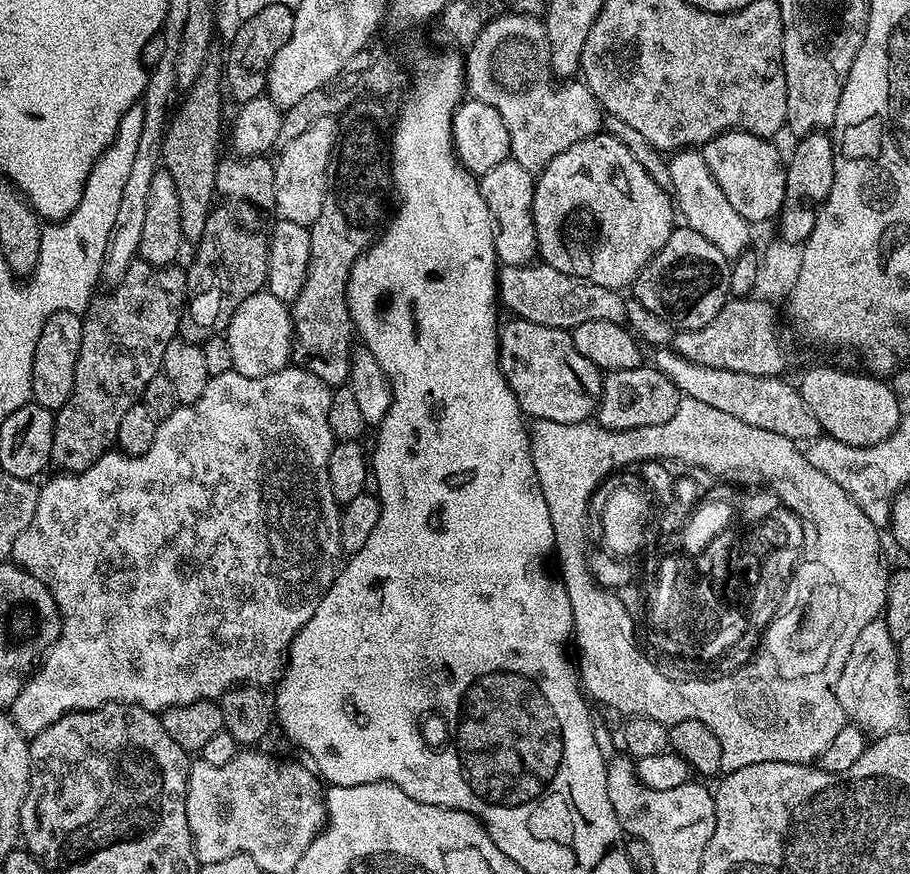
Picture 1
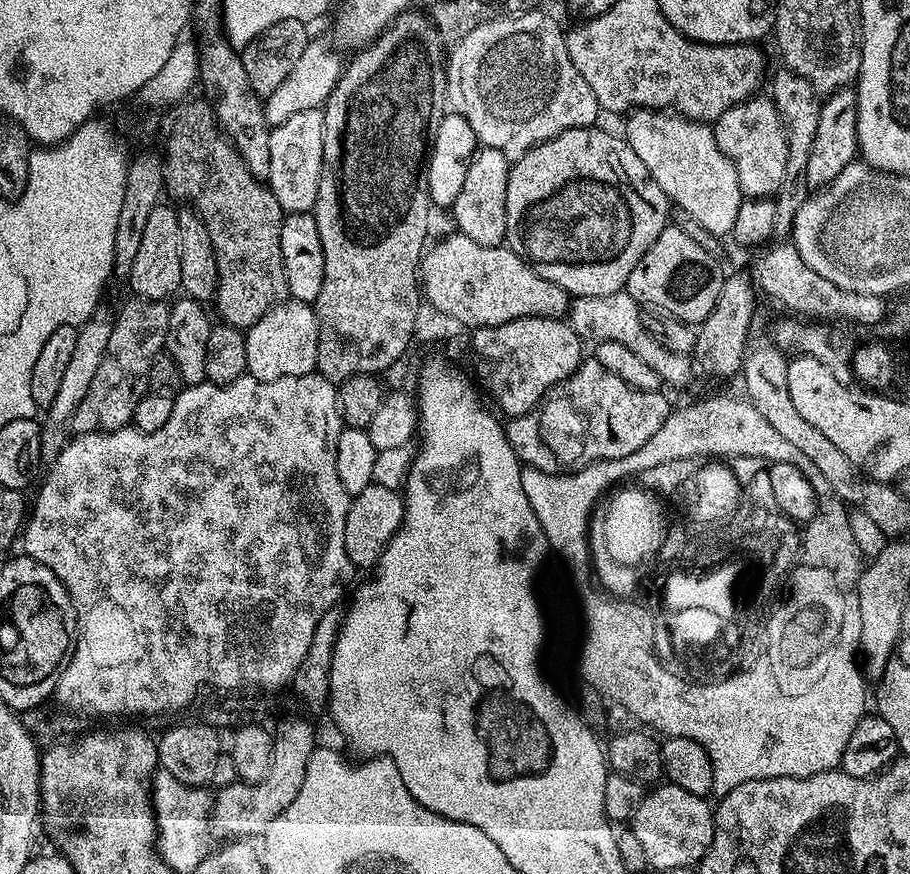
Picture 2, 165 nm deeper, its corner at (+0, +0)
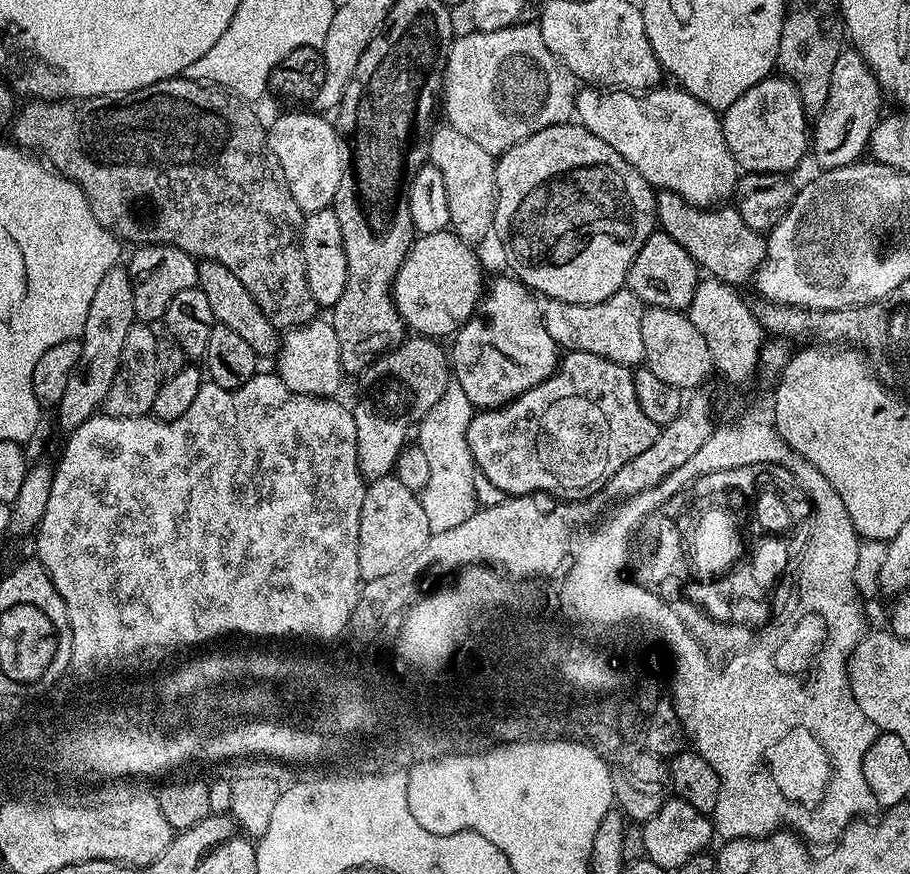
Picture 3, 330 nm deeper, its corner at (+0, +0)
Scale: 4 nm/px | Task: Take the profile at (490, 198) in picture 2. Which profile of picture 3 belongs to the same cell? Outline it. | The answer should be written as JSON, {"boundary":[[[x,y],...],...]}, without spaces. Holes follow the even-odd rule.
{"boundary":[[[443,126],[431,133],[427,159],[438,170],[446,182],[446,202],[450,206],[450,228],[462,240],[479,245],[484,235],[493,231],[492,223],[496,213],[496,160],[489,152],[482,150],[478,142],[458,134],[450,126]]]}

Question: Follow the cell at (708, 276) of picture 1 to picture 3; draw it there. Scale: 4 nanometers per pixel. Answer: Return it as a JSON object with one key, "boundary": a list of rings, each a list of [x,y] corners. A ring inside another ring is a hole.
{"boundary":[[[659,230],[650,234],[638,250],[634,262],[628,271],[626,281],[627,291],[634,293],[642,303],[653,308],[687,309],[689,302],[694,298],[694,290],[698,283],[698,266],[674,238]]]}

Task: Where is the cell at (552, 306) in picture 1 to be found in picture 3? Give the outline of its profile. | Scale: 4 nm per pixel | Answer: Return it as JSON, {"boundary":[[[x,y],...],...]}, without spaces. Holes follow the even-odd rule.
{"boundary":[[[425,232],[413,239],[392,284],[392,297],[405,325],[413,333],[433,338],[451,337],[474,314],[486,291],[477,249],[455,232]]]}

